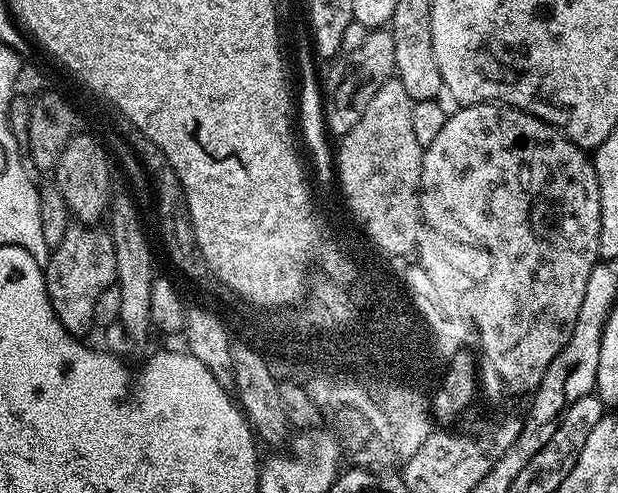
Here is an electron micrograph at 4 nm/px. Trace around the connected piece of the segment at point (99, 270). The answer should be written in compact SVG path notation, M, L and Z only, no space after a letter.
M66 242L51 253L49 260L44 265L44 271L46 274L46 293L52 302L54 317L62 323L71 337L82 338L82 335L89 328L93 329L95 327L94 311L96 310L96 298L100 298L100 290L104 290L117 281L117 268L113 251L93 252L86 244Z

